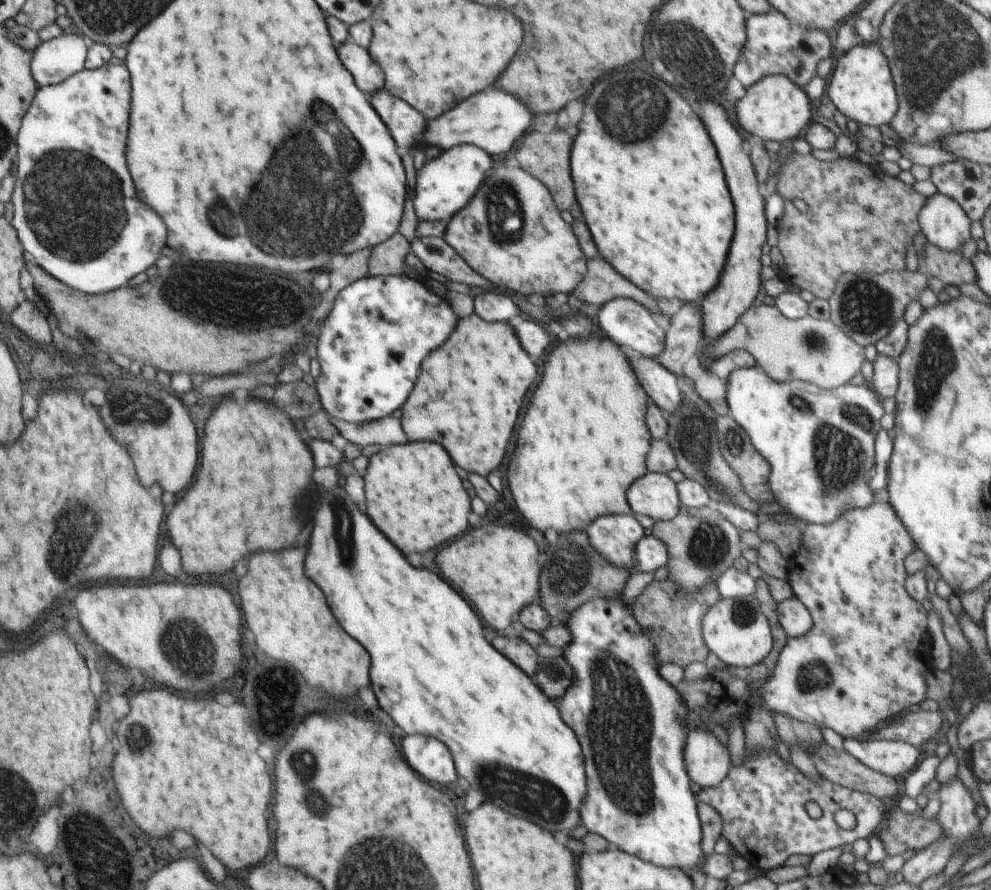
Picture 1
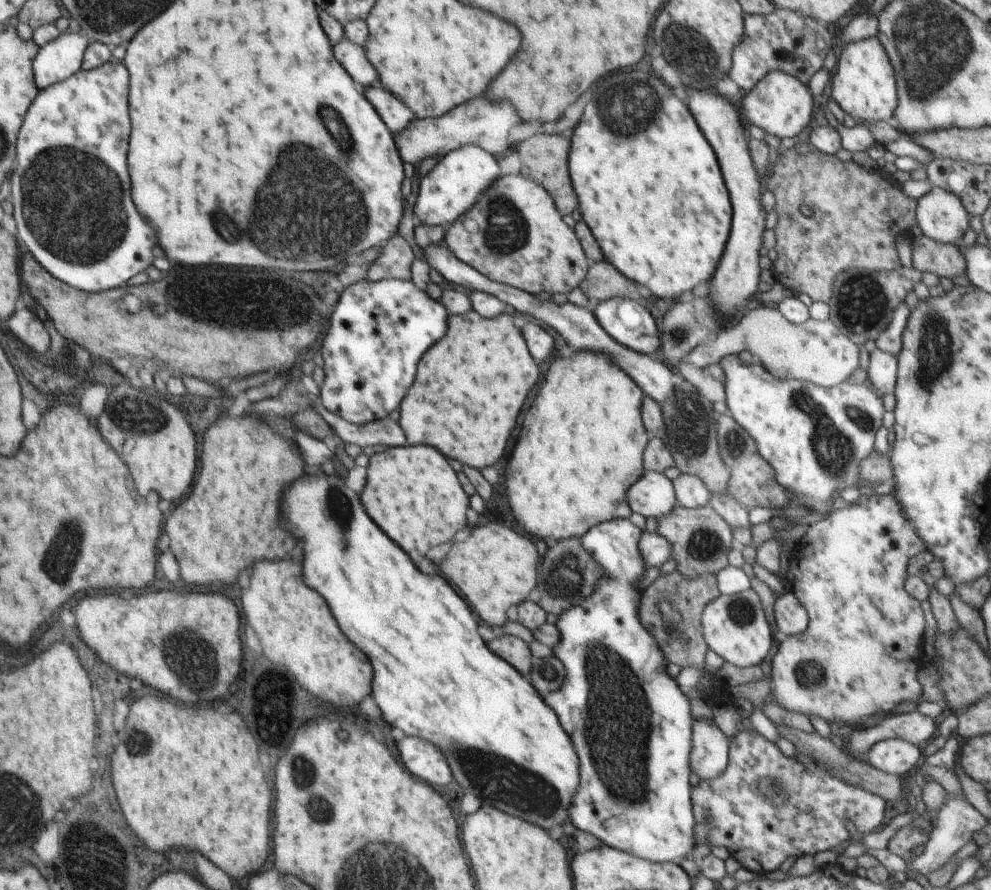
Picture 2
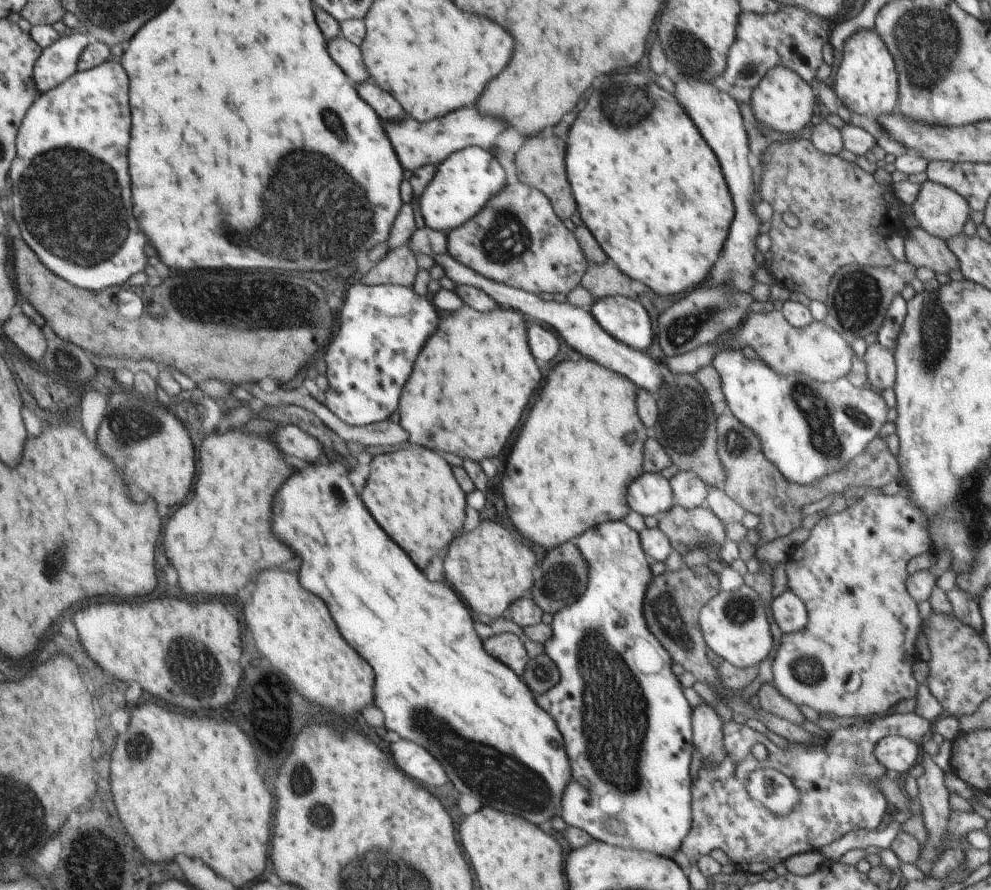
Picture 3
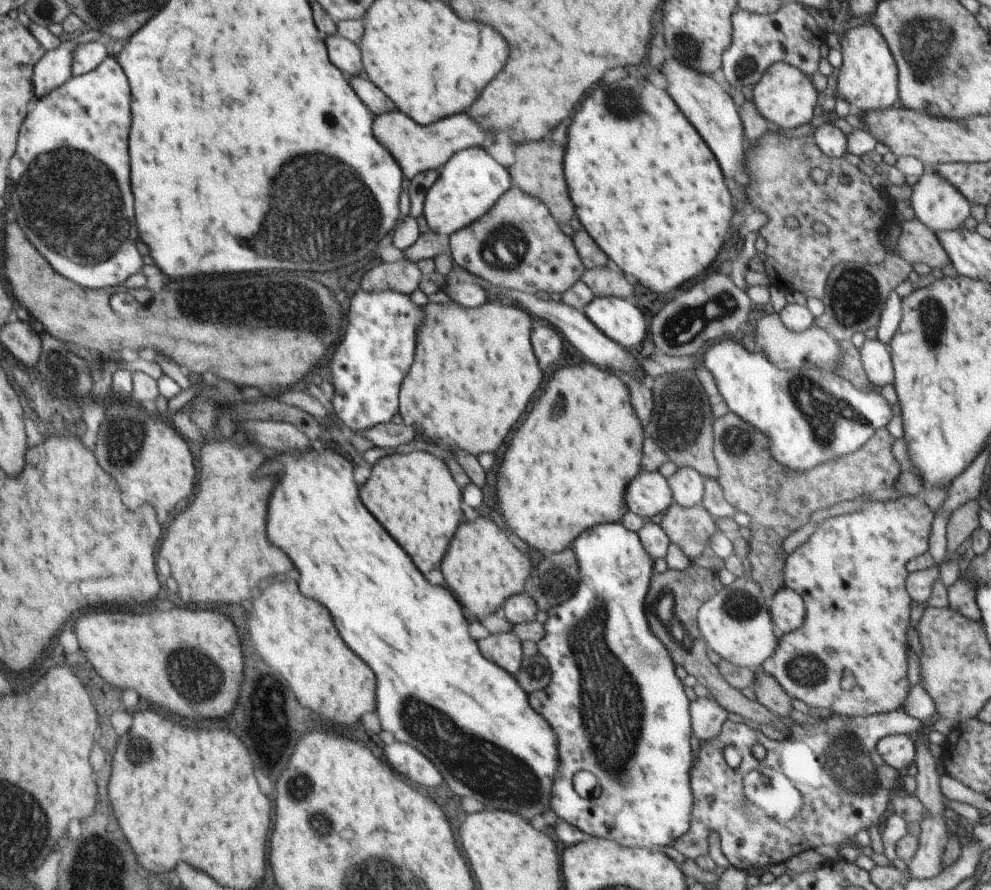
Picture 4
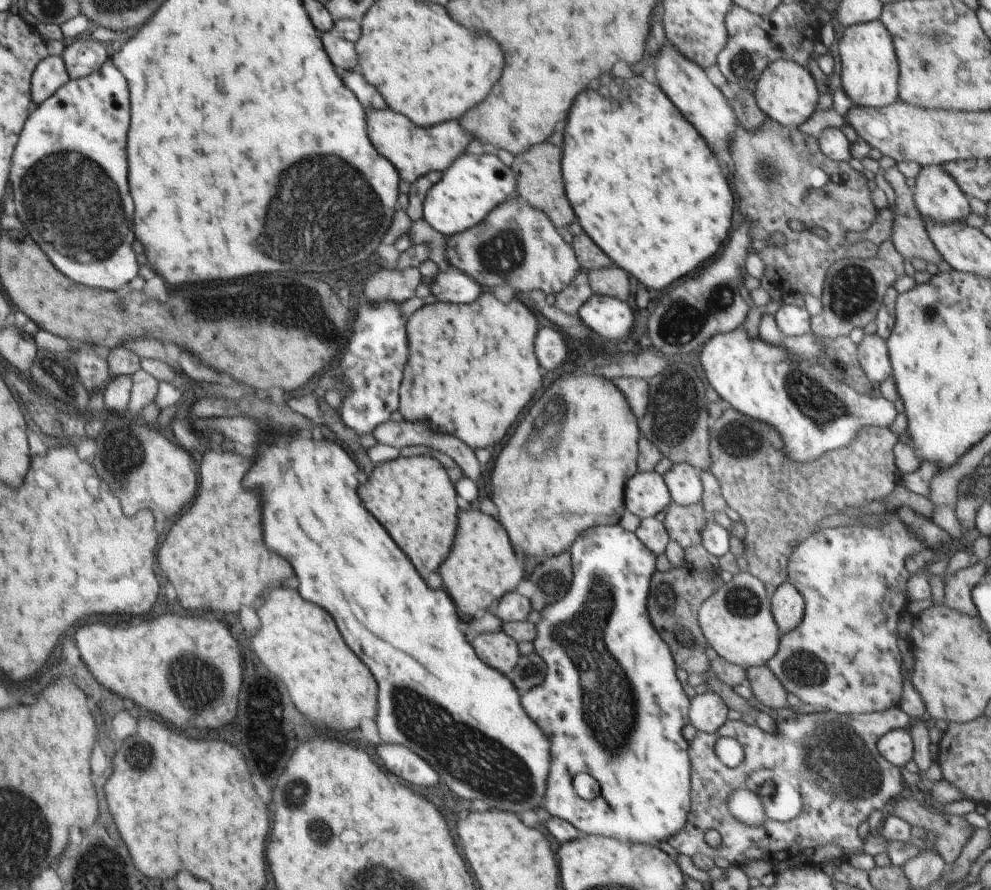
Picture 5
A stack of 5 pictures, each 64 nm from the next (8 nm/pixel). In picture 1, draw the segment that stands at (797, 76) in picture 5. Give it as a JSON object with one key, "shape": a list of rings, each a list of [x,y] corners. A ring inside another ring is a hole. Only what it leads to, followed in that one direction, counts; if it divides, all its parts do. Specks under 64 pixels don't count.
{"shape":[[[779,74],[761,78],[747,88],[746,95],[736,102],[736,116],[744,130],[762,140],[793,140],[803,135],[814,119],[815,102],[808,98],[801,86]]]}

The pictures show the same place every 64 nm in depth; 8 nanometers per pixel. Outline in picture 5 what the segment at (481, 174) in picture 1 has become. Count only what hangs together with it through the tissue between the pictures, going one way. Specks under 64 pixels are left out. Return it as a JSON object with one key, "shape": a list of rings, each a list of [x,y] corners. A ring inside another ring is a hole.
{"shape":[[[487,153],[479,156],[462,154],[428,191],[423,204],[423,218],[434,230],[451,238],[482,223],[491,210],[514,196],[518,196],[516,175],[498,156]]]}

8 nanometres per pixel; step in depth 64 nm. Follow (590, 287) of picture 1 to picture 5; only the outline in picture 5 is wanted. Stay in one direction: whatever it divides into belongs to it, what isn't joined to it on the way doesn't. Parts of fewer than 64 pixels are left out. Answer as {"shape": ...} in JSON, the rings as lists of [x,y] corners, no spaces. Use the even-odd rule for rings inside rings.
{"shape":[[[592,269],[588,272],[593,294],[606,295],[626,301],[629,298],[629,281],[626,272],[611,269]]]}

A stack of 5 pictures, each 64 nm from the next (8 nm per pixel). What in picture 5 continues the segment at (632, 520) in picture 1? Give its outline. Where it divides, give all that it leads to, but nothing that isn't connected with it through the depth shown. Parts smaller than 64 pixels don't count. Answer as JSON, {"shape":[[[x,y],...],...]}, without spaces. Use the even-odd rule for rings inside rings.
{"shape":[[[619,523],[615,525],[601,525],[594,529],[586,530],[586,533],[580,534],[578,540],[572,544],[572,567],[573,580],[570,584],[570,590],[564,598],[558,602],[549,603],[541,611],[542,620],[536,624],[538,628],[538,638],[534,638],[535,654],[546,662],[548,674],[546,680],[540,686],[528,690],[522,694],[522,708],[530,718],[534,718],[544,734],[550,738],[552,744],[552,764],[550,764],[550,774],[546,782],[546,796],[544,796],[543,808],[548,810],[552,817],[566,820],[574,828],[580,830],[584,835],[606,836],[616,838],[628,844],[653,844],[659,842],[668,842],[674,834],[680,834],[680,830],[686,826],[691,808],[691,763],[690,763],[690,742],[684,738],[684,726],[690,724],[689,709],[691,700],[684,692],[682,683],[676,675],[676,662],[670,652],[666,642],[662,641],[660,634],[656,632],[648,616],[648,594],[652,574],[656,571],[656,558],[652,552],[640,542],[634,532],[629,532],[622,528]],[[612,666],[620,666],[624,670],[612,670]],[[618,674],[626,680],[626,684],[618,684]],[[586,772],[598,782],[600,786],[600,796],[594,800],[583,800],[576,794],[572,779],[576,774]]]}

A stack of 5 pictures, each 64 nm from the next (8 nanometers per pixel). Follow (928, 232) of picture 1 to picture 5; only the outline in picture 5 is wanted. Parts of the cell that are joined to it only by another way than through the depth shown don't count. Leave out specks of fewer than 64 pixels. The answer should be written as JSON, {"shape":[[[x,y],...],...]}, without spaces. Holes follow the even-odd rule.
{"shape":[[[941,165],[923,166],[915,179],[913,199],[922,220],[951,223],[971,213],[969,197]]]}

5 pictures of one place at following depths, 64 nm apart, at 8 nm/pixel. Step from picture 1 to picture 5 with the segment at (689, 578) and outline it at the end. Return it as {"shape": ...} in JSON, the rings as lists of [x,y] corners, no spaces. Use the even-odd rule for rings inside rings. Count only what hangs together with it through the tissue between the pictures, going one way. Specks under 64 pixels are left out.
{"shape":[[[672,502],[665,512],[663,524],[669,540],[677,542],[684,550],[702,544],[702,530],[708,515],[700,503],[682,506]]]}

